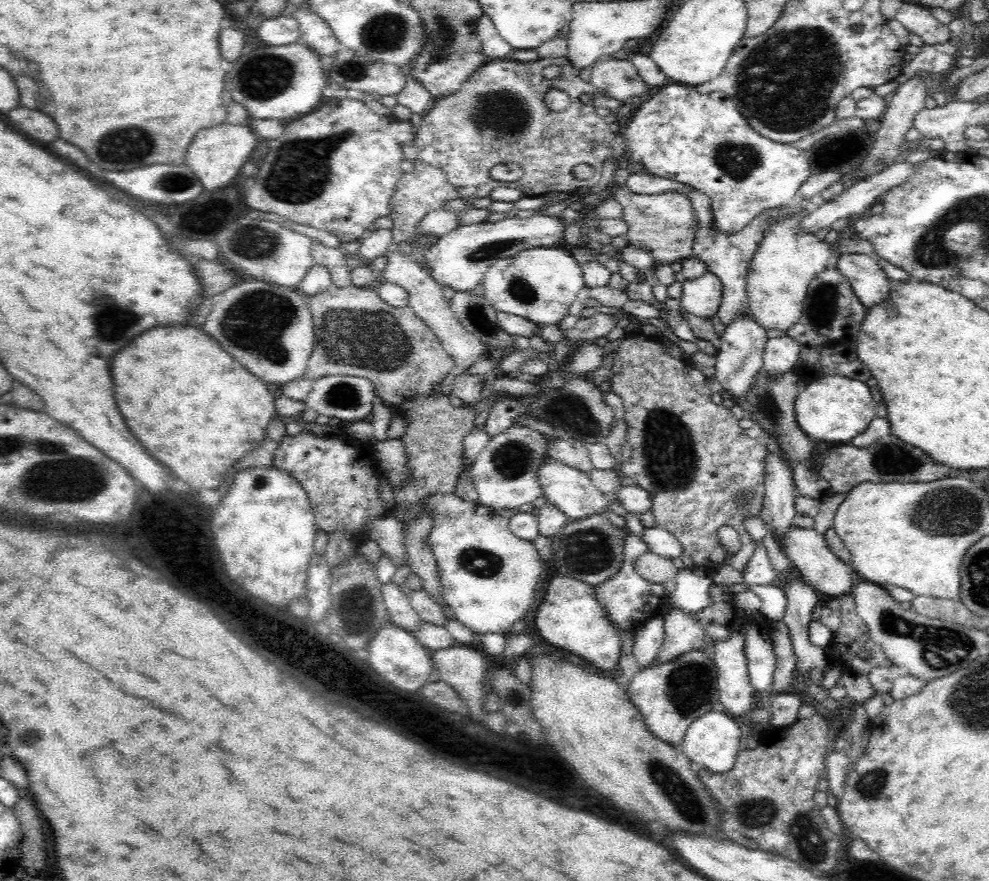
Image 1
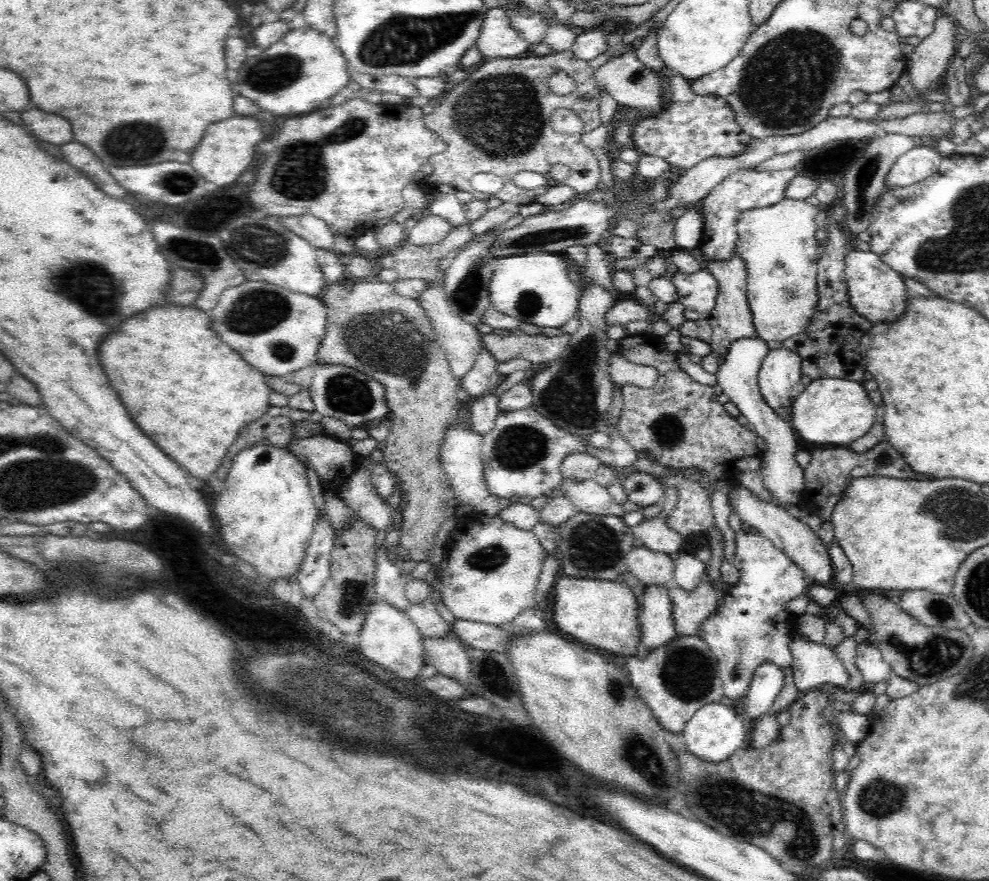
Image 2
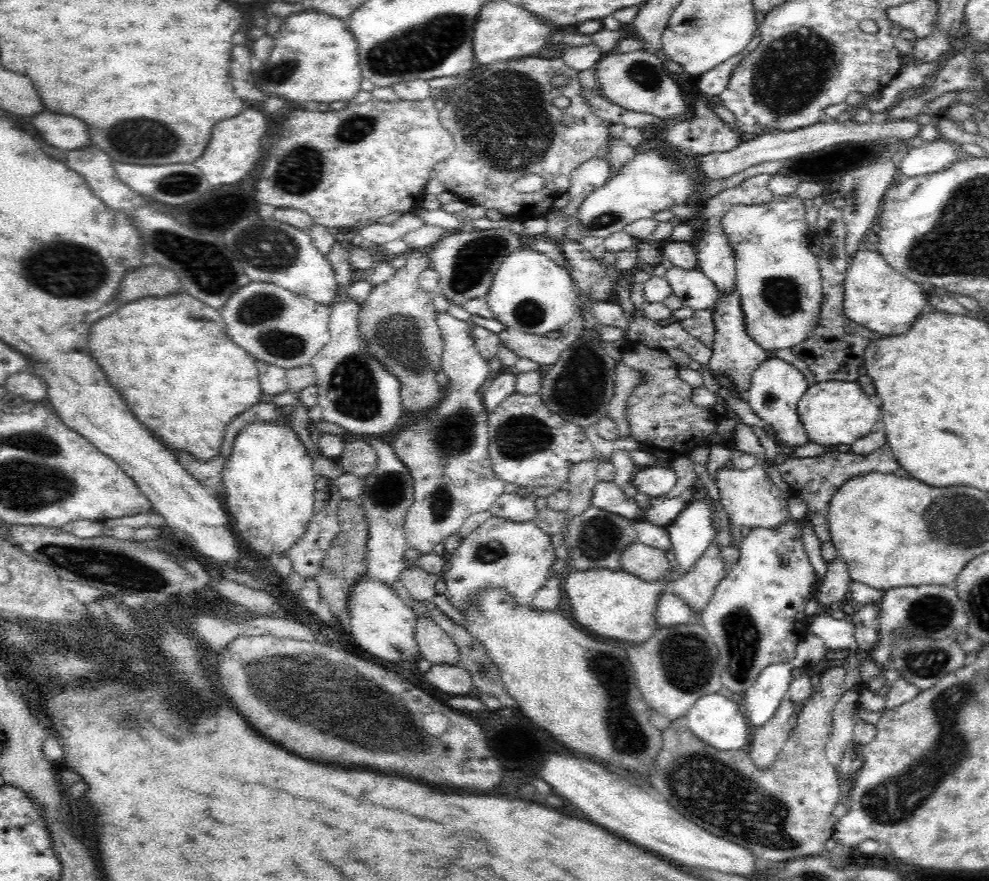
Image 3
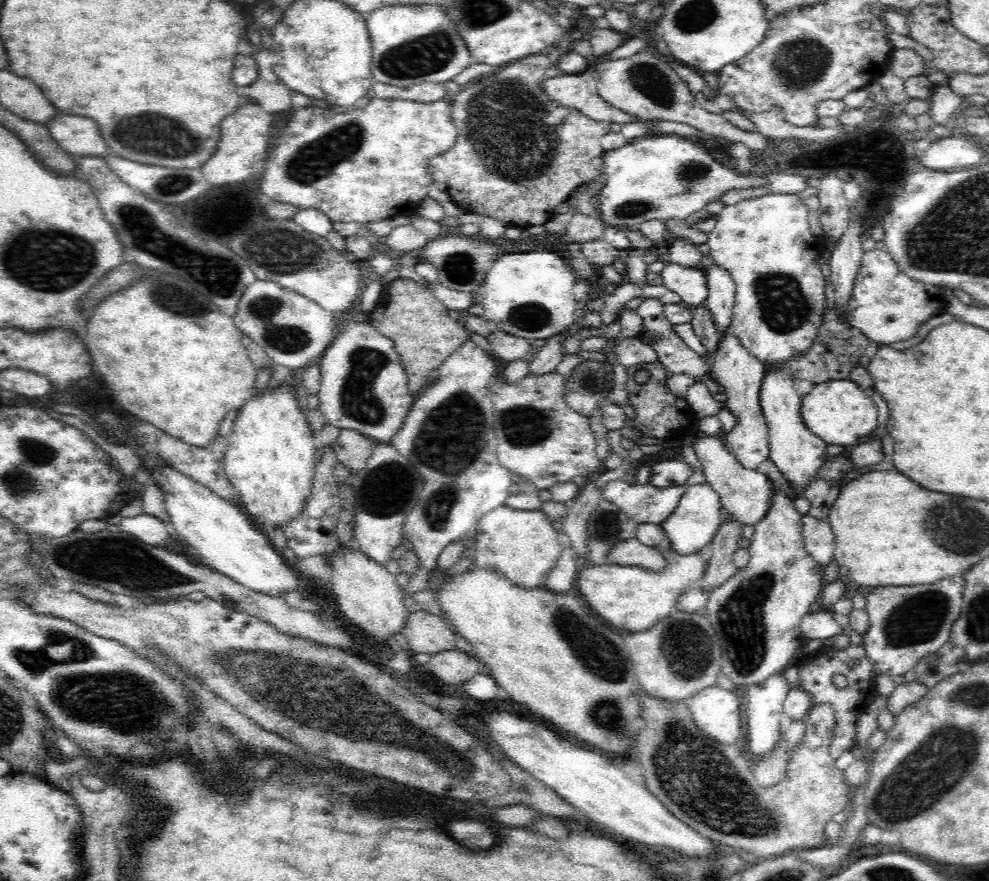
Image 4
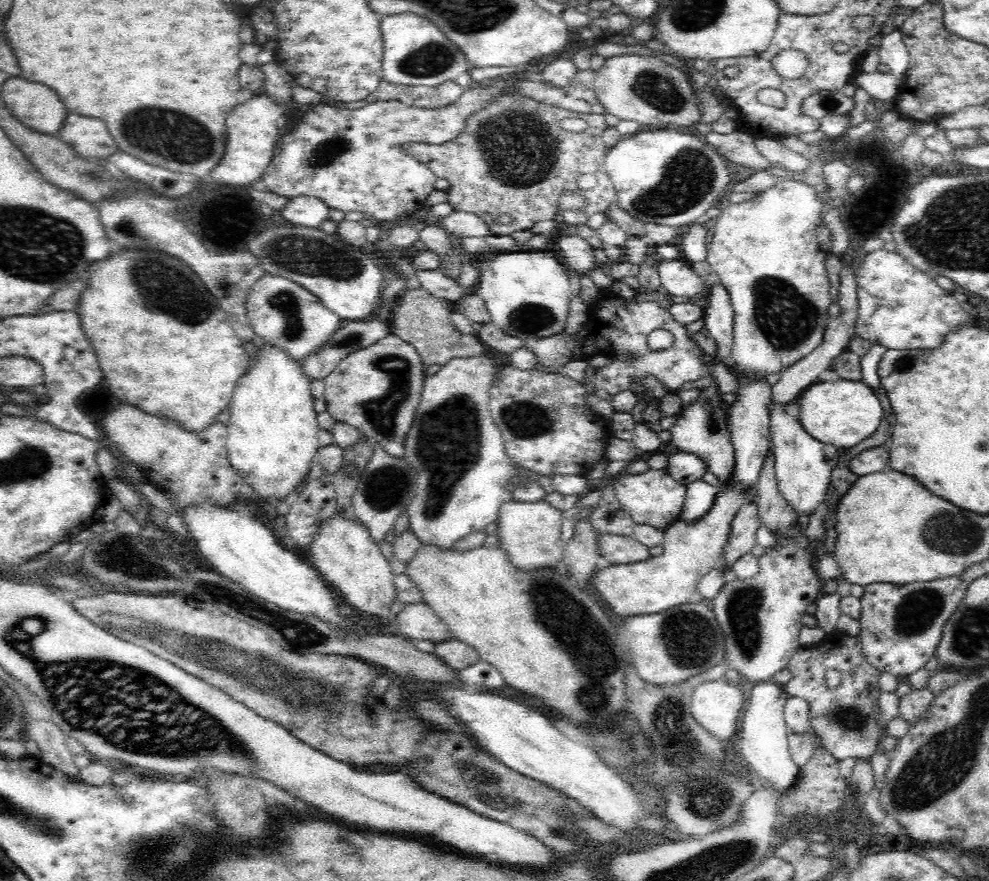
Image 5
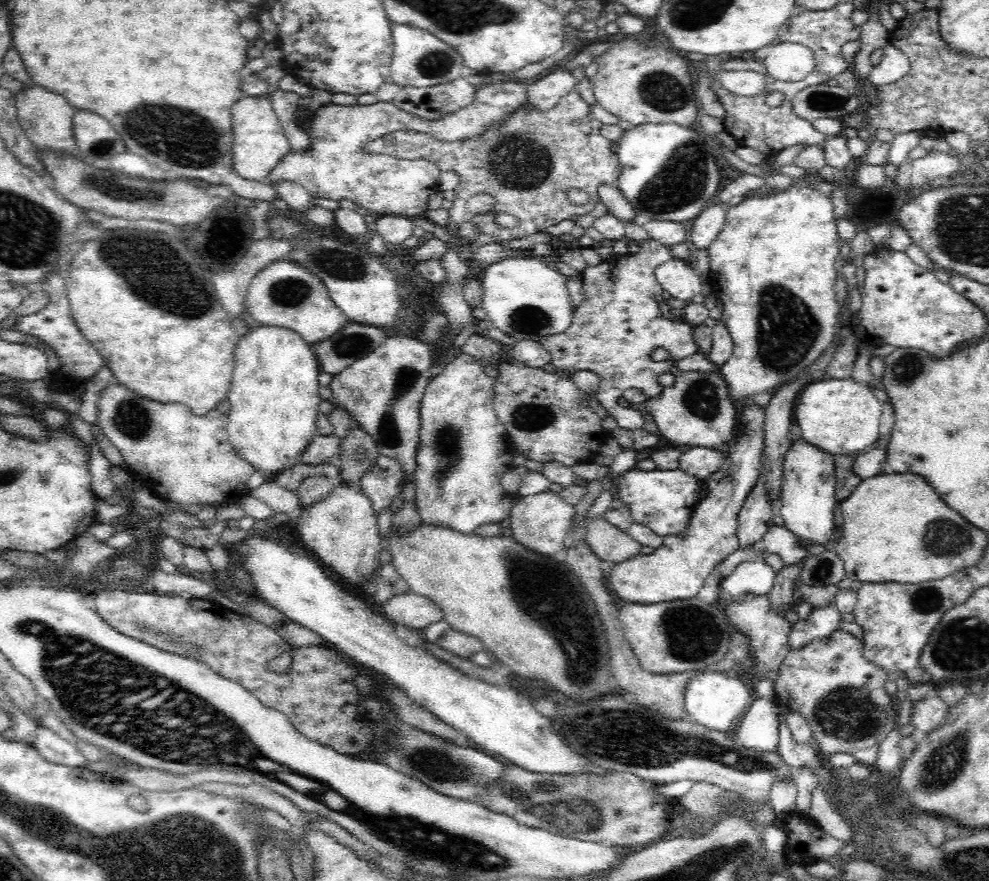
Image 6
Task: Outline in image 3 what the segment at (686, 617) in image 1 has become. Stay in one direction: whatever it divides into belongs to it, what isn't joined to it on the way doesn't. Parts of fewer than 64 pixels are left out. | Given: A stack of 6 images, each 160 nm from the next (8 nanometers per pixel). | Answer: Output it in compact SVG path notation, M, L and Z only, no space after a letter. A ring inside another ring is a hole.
M712 544L691 571L671 583L670 591L692 607L692 614L699 618L701 610L714 597L718 583L726 576L724 566L721 547Z

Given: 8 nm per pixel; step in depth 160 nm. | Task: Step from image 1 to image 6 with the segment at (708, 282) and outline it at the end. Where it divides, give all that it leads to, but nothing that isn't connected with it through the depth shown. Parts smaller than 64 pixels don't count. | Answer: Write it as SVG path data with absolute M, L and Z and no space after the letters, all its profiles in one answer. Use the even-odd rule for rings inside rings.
M673 258L655 268L655 277L663 290L674 298L691 302L691 298L701 293L702 275L686 263L686 260Z

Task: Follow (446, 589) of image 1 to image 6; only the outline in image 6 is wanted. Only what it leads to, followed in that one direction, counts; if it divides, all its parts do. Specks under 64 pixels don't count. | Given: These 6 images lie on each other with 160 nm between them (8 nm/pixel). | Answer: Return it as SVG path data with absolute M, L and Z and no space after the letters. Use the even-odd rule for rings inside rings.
M548 489L535 495L520 499L509 514L512 536L520 545L531 552L554 557L556 553L565 551L564 539L573 525L574 505L568 504L556 491Z

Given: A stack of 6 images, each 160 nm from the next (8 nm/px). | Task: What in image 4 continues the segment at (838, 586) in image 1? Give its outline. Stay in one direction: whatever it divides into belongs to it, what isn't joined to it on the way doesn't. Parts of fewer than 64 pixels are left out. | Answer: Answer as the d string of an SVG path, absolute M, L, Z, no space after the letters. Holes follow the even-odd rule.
M696 431L692 446L696 456L703 466L706 483L719 494L723 508L731 513L734 519L749 531L762 520L768 512L771 496L773 495L772 482L758 470L744 468L736 455L730 450L723 435L700 435Z

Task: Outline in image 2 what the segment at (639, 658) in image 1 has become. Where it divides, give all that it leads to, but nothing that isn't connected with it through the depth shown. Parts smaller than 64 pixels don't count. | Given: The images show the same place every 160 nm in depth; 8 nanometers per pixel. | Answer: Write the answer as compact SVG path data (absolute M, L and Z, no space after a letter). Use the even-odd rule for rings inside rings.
M649 585L639 598L640 642L652 650L676 638L668 586Z

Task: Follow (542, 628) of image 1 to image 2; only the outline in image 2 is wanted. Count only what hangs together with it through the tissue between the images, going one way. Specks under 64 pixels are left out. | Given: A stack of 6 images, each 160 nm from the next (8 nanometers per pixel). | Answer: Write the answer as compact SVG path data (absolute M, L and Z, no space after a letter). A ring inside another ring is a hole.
M561 577L554 586L553 620L578 643L588 644L610 656L632 656L640 644L640 596L622 581Z

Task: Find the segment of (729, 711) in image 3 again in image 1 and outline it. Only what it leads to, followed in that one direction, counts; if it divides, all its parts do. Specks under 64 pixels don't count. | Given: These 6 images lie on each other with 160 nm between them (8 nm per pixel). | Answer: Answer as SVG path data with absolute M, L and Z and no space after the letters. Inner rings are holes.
M716 707L697 718L688 727L679 749L696 768L723 773L730 771L735 765L740 748L740 736L740 726L736 723L736 718Z

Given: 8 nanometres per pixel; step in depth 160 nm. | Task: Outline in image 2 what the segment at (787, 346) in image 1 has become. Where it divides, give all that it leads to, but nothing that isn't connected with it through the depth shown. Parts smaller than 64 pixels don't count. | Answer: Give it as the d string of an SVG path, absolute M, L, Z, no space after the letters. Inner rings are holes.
M787 348L770 349L762 361L759 372L759 387L762 398L778 416L793 426L788 419L792 388L802 378L802 359L797 352Z

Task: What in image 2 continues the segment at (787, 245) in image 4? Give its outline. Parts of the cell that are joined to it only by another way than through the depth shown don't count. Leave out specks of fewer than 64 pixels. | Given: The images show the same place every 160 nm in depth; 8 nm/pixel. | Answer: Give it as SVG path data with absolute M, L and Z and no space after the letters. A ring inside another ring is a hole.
M784 198L782 202L774 204L769 207L750 209L739 214L736 226L738 231L738 238L735 250L740 258L744 260L748 274L747 274L747 301L749 302L750 310L752 311L752 318L754 321L754 326L757 331L757 336L762 339L762 341L786 341L798 334L804 333L805 329L808 328L810 320L813 316L814 310L818 304L818 283L817 283L817 270L819 256L822 252L822 245L819 246L816 242L816 237L814 233L817 230L816 222L814 218L819 212L819 207L812 206L806 202L806 200L793 200L790 198Z

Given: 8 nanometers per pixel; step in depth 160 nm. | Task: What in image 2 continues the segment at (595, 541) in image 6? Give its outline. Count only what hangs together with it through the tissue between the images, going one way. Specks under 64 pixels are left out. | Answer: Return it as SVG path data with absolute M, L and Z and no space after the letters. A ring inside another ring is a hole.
M632 547L624 563L638 581L645 585L673 584L675 561L664 552L653 552L648 547Z

